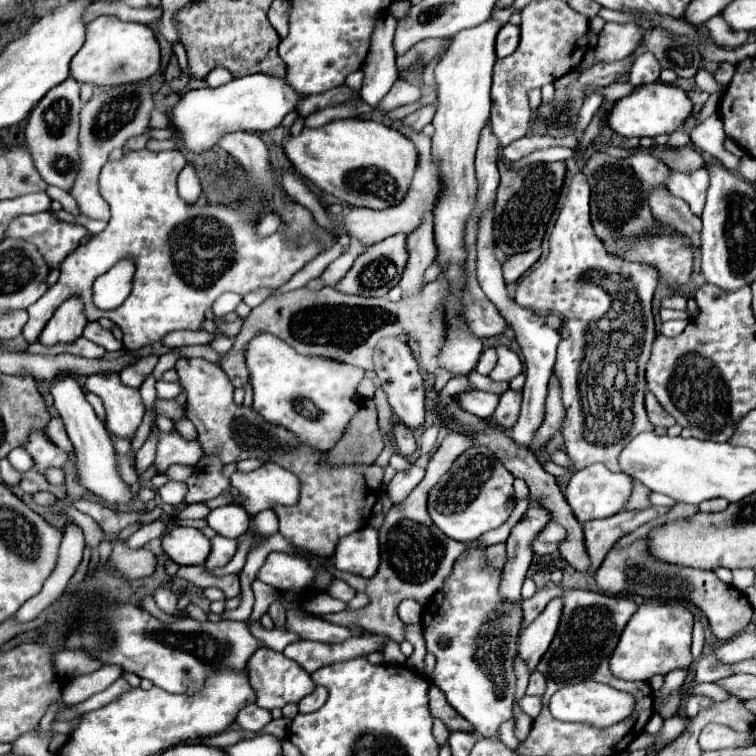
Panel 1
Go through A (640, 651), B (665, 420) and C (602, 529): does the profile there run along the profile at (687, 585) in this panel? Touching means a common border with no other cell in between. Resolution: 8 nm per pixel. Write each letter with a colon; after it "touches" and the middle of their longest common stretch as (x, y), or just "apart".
A: touches (664, 599)
B: apart
C: touches (601, 561)

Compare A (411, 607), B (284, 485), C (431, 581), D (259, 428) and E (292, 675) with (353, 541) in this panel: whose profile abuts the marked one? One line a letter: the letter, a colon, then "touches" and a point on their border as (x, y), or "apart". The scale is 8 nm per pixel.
A: apart
B: apart
C: touches (356, 574)
D: touches (345, 536)
E: apart

